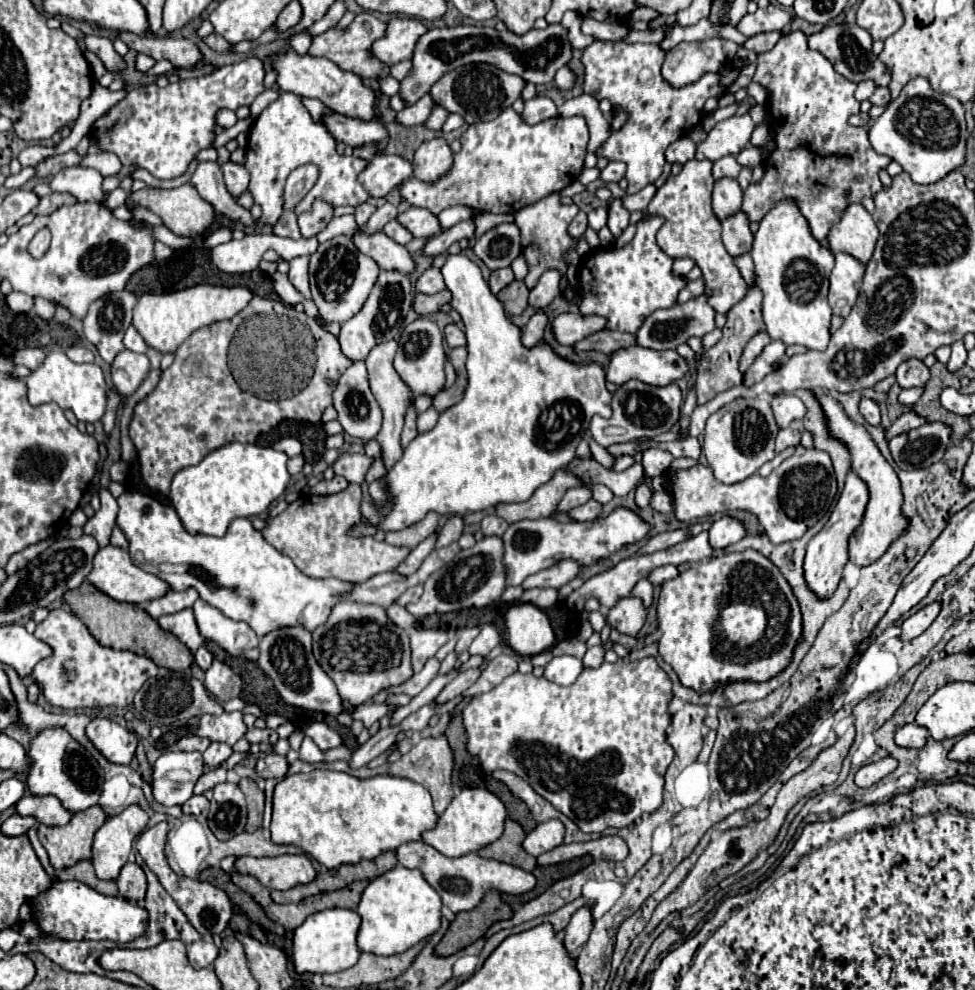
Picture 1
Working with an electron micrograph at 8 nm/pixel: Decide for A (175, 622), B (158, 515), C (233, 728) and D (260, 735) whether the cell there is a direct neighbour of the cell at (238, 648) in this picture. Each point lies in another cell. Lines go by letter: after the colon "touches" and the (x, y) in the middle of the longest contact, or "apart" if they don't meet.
A: touches (197, 624)
B: touches (230, 616)
C: apart
D: apart

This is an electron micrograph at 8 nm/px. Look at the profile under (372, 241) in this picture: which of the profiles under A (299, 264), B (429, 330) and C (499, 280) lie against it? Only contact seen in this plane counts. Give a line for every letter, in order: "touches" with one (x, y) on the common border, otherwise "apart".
A: apart
B: apart
C: apart

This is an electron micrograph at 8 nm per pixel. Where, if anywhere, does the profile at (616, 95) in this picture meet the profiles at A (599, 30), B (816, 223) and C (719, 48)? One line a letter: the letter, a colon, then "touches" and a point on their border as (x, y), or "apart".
A: touches (608, 40)
B: touches (755, 71)
C: touches (686, 84)

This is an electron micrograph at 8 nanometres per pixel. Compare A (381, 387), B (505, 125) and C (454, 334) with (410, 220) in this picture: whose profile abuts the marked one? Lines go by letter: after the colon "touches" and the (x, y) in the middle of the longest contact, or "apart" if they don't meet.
A: apart
B: touches (425, 208)
C: apart

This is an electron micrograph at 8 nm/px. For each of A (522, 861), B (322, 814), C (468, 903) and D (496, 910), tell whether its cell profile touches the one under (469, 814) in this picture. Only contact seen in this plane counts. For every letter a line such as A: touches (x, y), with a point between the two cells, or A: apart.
A: touches (496, 838)
B: touches (430, 828)
C: touches (445, 854)
D: apart

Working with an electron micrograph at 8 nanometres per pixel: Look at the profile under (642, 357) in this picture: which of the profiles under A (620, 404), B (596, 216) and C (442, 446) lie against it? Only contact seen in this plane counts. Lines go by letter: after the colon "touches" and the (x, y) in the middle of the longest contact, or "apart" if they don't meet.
A: touches (647, 383)
B: apart
C: touches (605, 374)

